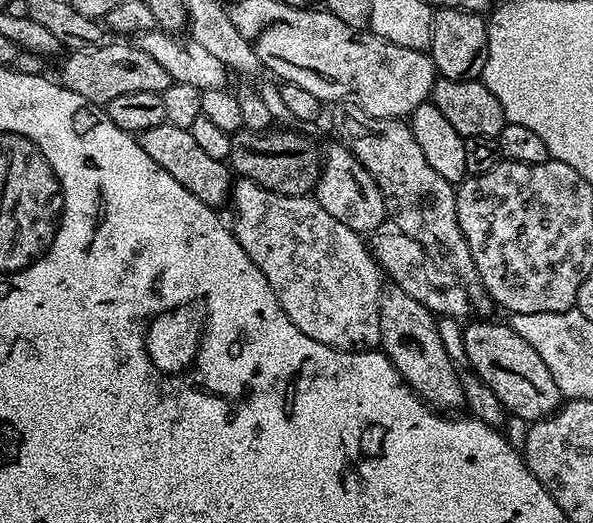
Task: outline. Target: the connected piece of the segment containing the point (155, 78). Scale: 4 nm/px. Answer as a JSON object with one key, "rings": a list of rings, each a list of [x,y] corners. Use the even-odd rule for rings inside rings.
{"rings":[[[106,43],[95,47],[83,47],[72,50],[66,57],[69,58],[61,65],[60,84],[75,91],[75,95],[83,95],[83,99],[102,107],[108,107],[111,99],[119,95],[132,95],[135,91],[162,93],[171,83],[167,71],[163,71],[163,66],[155,63],[155,59],[147,55],[147,51],[138,49],[133,43]]]}

